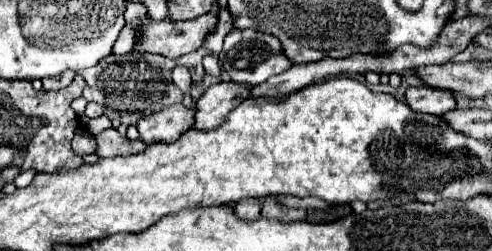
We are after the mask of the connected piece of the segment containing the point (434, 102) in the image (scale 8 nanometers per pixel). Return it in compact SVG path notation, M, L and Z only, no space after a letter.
M427 85L421 87L409 87L405 93L407 105L417 113L429 113L429 115L443 115L447 111L455 109L455 95L441 89L429 89Z

